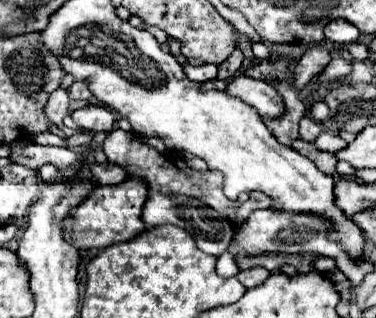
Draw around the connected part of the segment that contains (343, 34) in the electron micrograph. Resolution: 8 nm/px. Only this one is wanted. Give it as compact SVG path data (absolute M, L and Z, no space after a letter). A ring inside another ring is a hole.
M335 19L325 25L325 39L339 43L339 45L347 45L347 43L355 43L359 39L359 31L357 31L357 27L349 25L345 19Z

